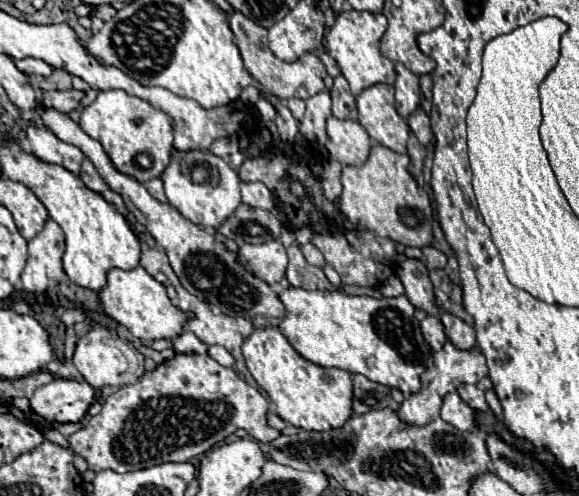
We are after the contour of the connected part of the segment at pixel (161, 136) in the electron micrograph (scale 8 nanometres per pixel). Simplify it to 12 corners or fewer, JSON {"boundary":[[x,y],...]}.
{"boundary":[[100,91],[78,125],[140,183],[170,163],[170,117]]}

